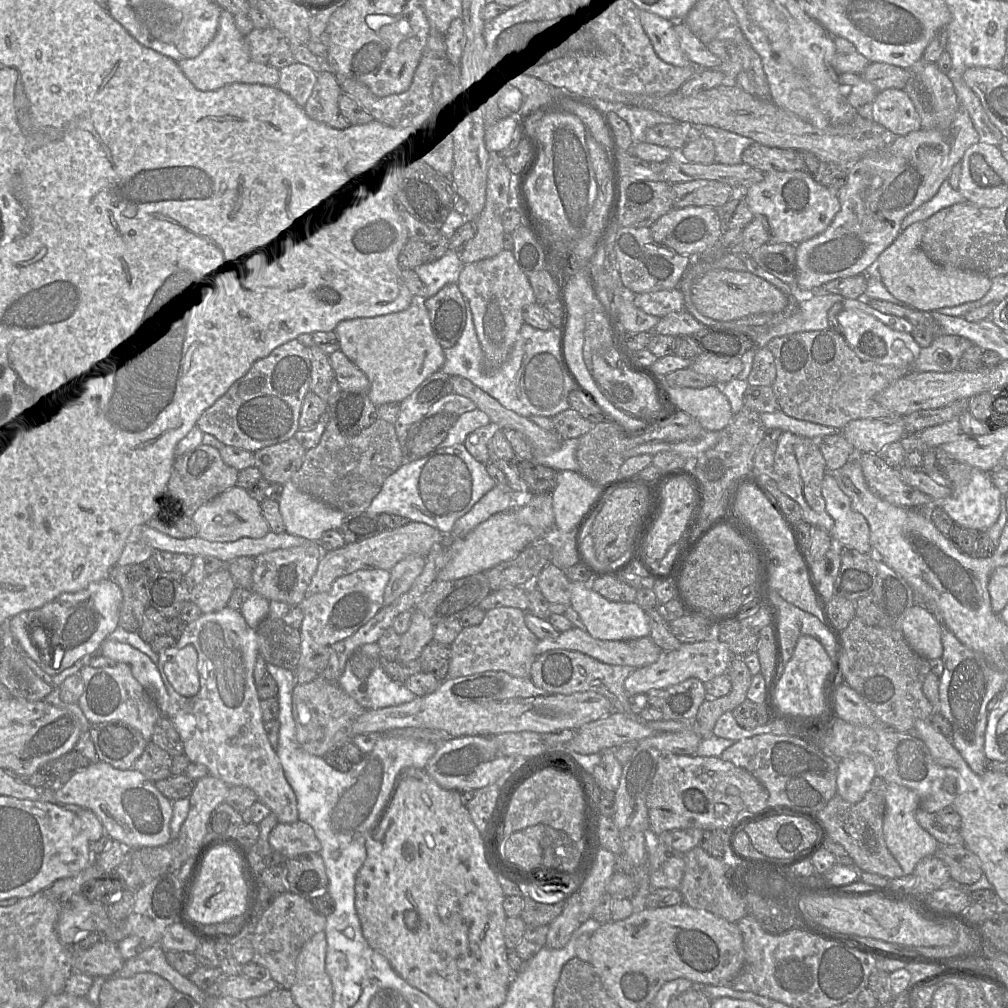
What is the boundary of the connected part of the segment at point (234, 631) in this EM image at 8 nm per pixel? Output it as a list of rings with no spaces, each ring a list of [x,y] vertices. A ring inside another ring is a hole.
[[[227,606],[218,612],[202,614],[196,621],[187,625],[173,647],[158,652],[159,660],[156,665],[170,699],[166,717],[178,731],[184,745],[184,754],[190,762],[205,765],[210,775],[228,786],[250,788],[257,795],[258,801],[268,806],[276,815],[279,823],[294,823],[299,820],[297,797],[285,777],[281,761],[264,729],[261,700],[254,681],[254,667],[258,654],[256,630],[246,623],[240,611]],[[187,645],[194,646],[197,651],[197,670],[200,677],[200,690],[191,697],[178,694],[164,671],[165,663],[171,661],[178,651]]]

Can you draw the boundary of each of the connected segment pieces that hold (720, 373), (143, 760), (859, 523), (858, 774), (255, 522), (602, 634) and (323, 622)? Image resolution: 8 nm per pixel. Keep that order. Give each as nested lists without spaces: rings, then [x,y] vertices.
[[[702,353],[692,361],[690,367],[695,372],[711,377],[720,384],[727,384],[738,378],[743,370],[743,363],[741,358]]]
[[[149,742],[132,769],[141,772],[153,783],[171,775],[172,756],[153,742]]]
[[[827,472],[824,477],[822,495],[826,502],[826,511],[834,521],[831,537],[836,545],[875,557],[867,520],[852,508],[850,498],[840,489],[832,473]]]
[[[852,754],[838,761],[837,794],[847,802],[860,802],[870,788],[876,770],[870,757]]]
[[[237,486],[202,505],[191,518],[197,528],[197,536],[210,542],[233,542],[244,537],[262,538],[270,531],[260,503]]]
[[[571,582],[570,606],[579,614],[585,630],[595,639],[626,641],[650,636],[649,618],[637,603],[612,602],[595,592],[590,583]]]
[[[360,569],[337,578],[329,591],[305,597],[299,604],[304,617],[299,629],[301,656],[297,668],[321,674],[330,657],[329,647],[354,634],[384,605],[384,591],[389,580],[389,570]]]

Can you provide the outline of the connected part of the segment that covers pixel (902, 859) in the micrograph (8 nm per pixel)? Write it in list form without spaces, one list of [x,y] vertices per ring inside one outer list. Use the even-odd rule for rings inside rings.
[[[896,783],[886,785],[883,835],[888,850],[905,875],[913,874],[916,865],[923,858],[936,855],[940,846],[937,840],[916,821],[915,813],[919,808],[919,802],[919,796],[913,790]]]

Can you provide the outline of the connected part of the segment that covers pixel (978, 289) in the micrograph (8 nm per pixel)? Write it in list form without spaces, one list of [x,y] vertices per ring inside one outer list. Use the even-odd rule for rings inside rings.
[[[923,221],[911,224],[878,257],[879,273],[887,290],[910,308],[925,312],[982,299],[990,290],[992,279],[979,272],[946,268],[931,261],[920,248],[924,232]]]

